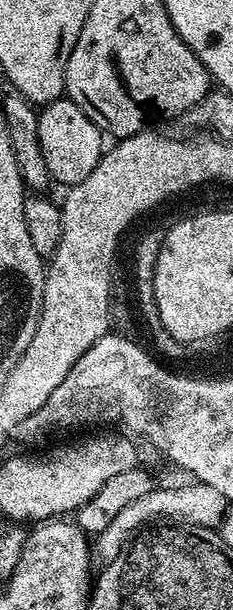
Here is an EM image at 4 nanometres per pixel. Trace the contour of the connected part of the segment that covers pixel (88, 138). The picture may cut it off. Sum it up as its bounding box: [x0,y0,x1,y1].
[38,99,107,187]

